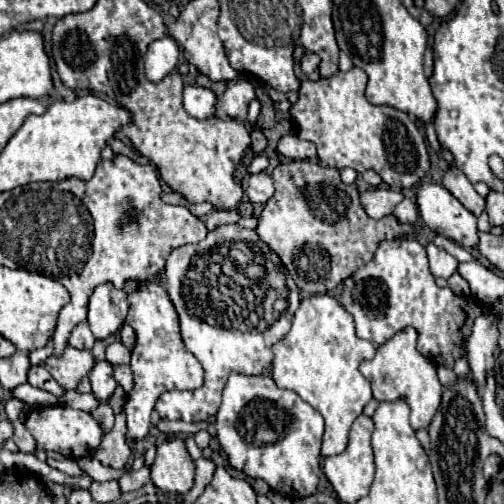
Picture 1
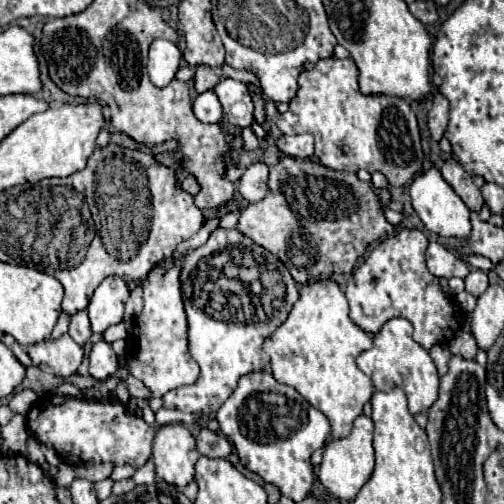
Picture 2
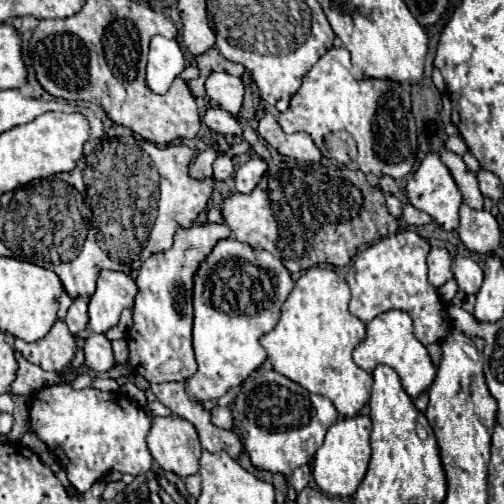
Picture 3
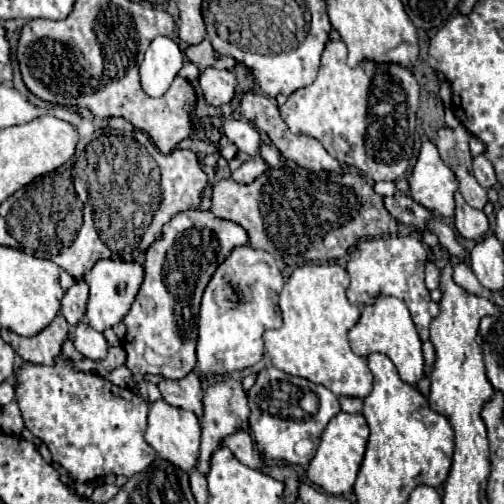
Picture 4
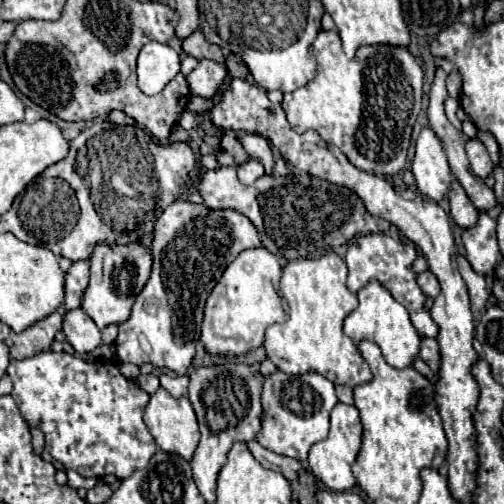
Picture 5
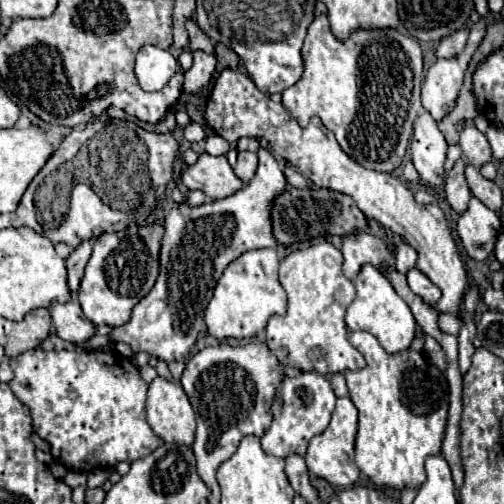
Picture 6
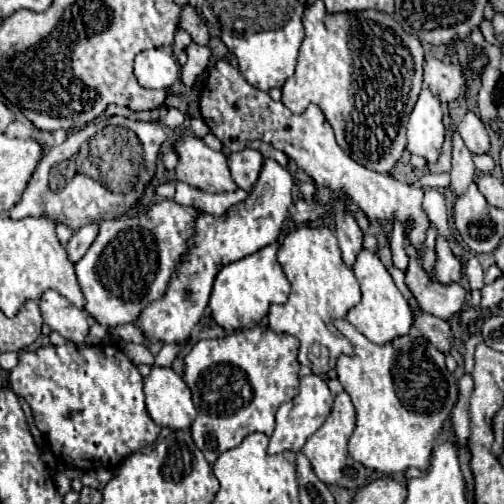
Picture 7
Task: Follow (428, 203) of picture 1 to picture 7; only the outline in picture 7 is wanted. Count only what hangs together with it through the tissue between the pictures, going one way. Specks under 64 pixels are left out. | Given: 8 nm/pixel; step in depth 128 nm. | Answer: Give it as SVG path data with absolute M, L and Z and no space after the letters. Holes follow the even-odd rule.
M422 86L422 92L414 104L406 126L406 150L410 154L424 156L428 162L436 162L444 142L444 124L442 124L442 104L430 92L428 86Z

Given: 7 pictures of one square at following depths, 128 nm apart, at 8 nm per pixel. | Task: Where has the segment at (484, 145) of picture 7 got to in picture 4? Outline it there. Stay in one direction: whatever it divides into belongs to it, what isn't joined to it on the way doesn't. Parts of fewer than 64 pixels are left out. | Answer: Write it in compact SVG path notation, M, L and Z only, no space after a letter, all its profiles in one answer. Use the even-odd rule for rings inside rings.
M478 154L472 162L472 174L476 176L476 180L484 186L484 188L492 188L496 186L496 174L494 168L490 164L490 160L484 154Z

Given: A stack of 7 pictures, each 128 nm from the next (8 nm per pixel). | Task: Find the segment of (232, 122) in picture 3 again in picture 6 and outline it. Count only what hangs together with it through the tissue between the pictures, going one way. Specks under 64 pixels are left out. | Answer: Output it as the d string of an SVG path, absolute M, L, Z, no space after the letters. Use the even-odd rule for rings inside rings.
M258 150L258 170L256 176L236 194L224 198L224 200L208 200L202 206L190 208L188 204L178 204L170 210L170 214L164 220L164 240L162 240L162 250L160 250L160 276L150 290L146 298L142 298L134 310L132 310L132 320L120 328L112 330L112 340L114 342L126 342L132 346L134 352L148 352L152 358L164 360L164 362L174 362L174 360L184 360L190 352L190 348L196 342L196 336L200 330L204 330L204 310L212 298L214 286L218 278L222 276L224 268L242 256L248 250L256 248L274 248L276 240L272 236L272 200L280 196L280 192L286 190L288 182L284 178L284 172L280 170L278 162L274 156L266 150Z

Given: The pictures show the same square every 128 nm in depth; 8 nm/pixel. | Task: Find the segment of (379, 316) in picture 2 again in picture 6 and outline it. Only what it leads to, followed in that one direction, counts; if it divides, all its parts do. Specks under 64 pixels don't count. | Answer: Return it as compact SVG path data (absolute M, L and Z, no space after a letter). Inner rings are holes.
M350 234L342 240L342 254L344 254L344 276L354 280L362 268L362 264L374 264L382 270L382 264L394 266L394 252L386 248L382 240L372 234ZM462 310L456 312L456 316L452 316L452 312L448 312L448 314L440 314L438 324L440 324L440 330L442 330L442 332L448 332L448 334L454 334L454 336L456 336L458 330L462 328L462 324L464 324Z

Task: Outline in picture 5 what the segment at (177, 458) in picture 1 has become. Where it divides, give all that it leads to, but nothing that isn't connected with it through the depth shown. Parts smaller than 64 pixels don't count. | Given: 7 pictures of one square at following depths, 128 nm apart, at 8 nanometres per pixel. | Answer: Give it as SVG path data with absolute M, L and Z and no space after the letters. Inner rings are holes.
M160 386L150 396L150 402L148 402L146 414L144 414L144 422L146 422L148 430L150 430L150 434L154 436L156 444L164 452L174 452L174 454L180 454L186 460L192 460L192 454L194 454L194 450L198 446L198 440L200 440L200 432L198 432L198 422L196 422L194 408L192 408L192 404L190 404L190 400L186 396L174 398Z

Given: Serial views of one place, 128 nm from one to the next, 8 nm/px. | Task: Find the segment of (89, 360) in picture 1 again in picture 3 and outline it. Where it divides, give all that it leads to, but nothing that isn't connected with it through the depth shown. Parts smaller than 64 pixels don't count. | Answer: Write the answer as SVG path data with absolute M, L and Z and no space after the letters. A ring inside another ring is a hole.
M56 320L44 338L40 338L34 344L28 344L16 338L14 348L28 362L44 370L62 370L70 366L76 352L76 342L74 342L74 336L68 332L68 326L64 324L64 320Z

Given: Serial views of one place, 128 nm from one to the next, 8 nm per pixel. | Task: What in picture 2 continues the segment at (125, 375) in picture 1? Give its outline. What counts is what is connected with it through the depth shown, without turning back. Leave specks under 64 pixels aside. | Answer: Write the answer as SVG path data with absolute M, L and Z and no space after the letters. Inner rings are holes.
M128 376L126 382L128 382L128 390L130 390L132 396L136 396L136 398L150 398L148 388L140 380L136 380L134 376Z

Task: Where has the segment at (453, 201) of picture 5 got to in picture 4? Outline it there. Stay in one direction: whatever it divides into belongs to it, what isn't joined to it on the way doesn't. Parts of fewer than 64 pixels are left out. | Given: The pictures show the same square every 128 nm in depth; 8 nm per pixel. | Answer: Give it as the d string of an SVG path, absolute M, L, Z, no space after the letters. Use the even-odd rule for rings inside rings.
M460 192L454 194L456 198L456 230L466 238L466 240L480 240L488 232L488 218L482 210L476 210L466 204Z

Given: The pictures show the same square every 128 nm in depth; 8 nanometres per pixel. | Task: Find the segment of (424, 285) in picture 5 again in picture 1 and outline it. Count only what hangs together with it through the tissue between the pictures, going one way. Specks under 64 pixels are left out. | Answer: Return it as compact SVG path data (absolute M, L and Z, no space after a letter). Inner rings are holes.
M432 242L426 246L426 250L428 250L428 260L430 260L430 272L434 276L450 278L456 272L458 260L454 256L450 256L446 250L434 246Z

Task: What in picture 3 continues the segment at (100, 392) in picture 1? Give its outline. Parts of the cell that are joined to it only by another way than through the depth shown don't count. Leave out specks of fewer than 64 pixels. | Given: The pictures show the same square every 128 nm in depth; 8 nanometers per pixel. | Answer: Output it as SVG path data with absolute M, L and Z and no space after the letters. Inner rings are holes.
M90 334L84 342L84 354L86 364L94 372L108 372L116 364L110 340L104 334Z

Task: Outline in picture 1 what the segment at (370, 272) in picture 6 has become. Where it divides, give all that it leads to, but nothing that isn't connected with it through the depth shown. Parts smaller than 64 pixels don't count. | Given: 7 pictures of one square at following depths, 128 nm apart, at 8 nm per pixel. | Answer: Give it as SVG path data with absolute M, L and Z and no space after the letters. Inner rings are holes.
M404 328L396 332L392 340L386 340L384 344L380 344L374 358L364 360L360 364L360 372L372 384L372 394L378 402L404 398L412 410L410 414L412 428L414 430L428 428L432 416L436 414L436 408L440 406L442 384L438 382L438 376L436 376L436 364L432 364L432 360L428 360L416 350L416 330L414 328Z

